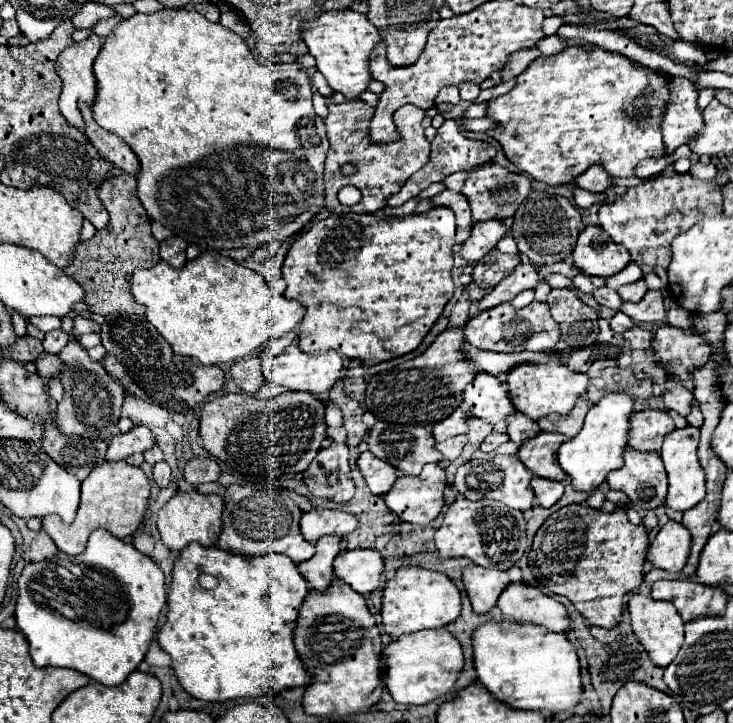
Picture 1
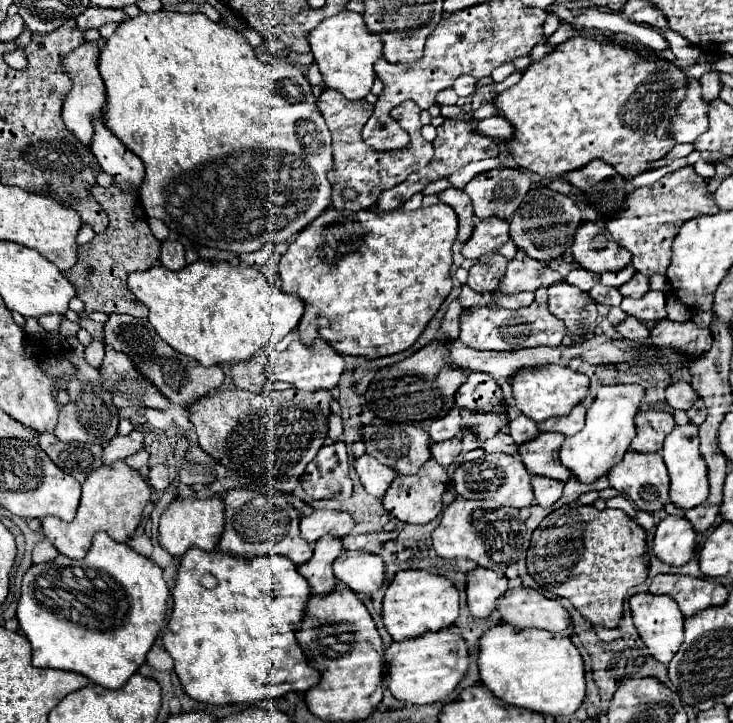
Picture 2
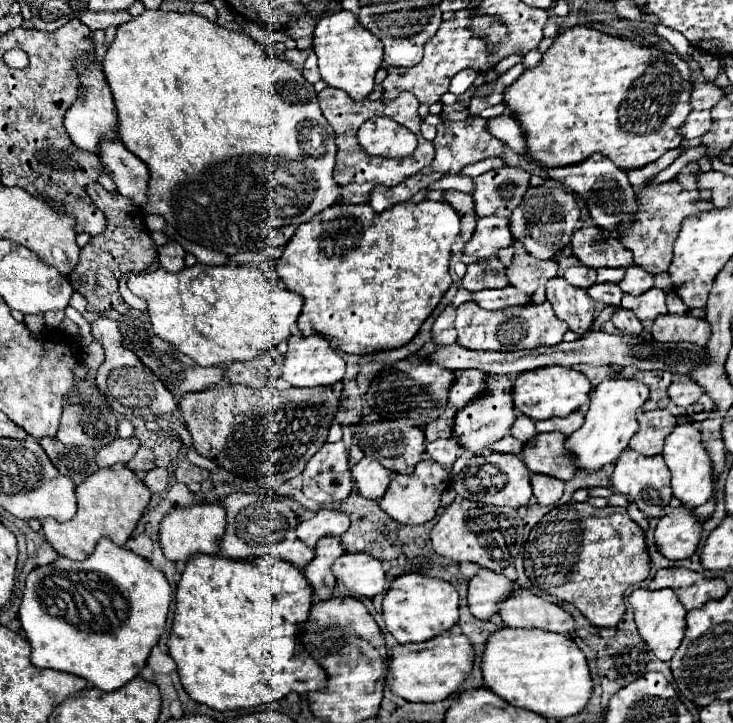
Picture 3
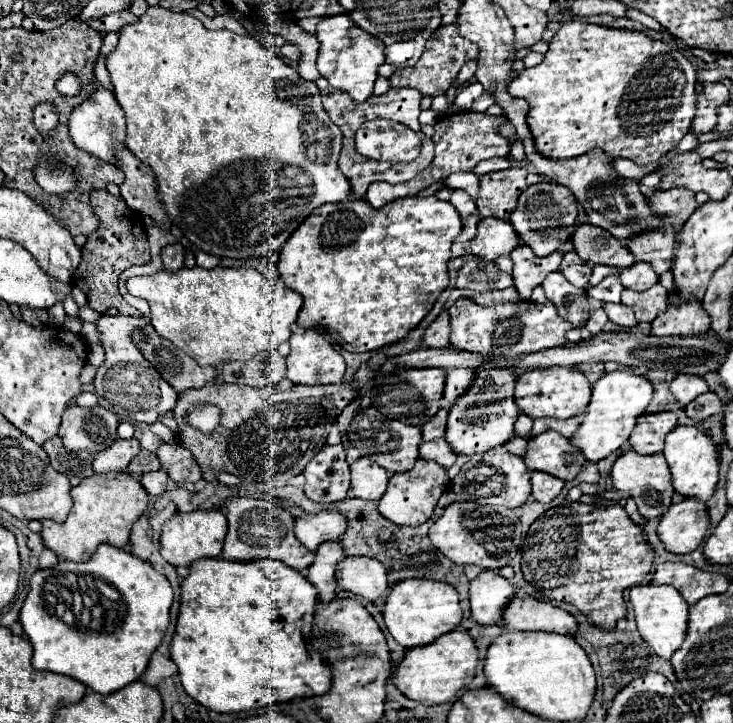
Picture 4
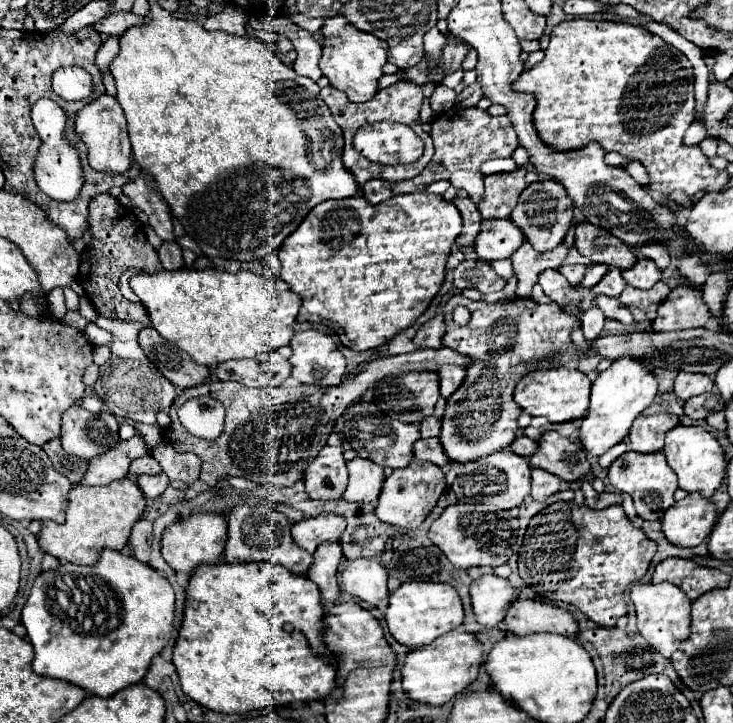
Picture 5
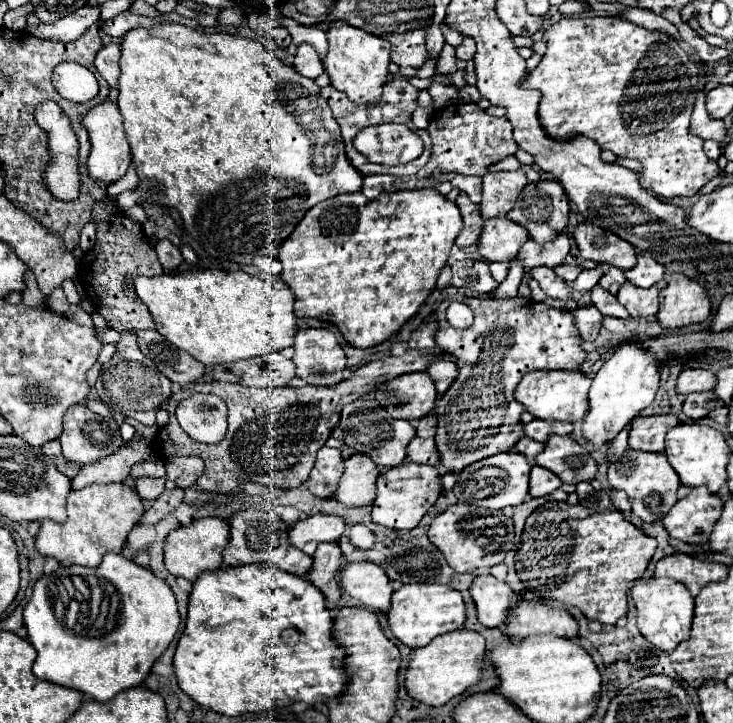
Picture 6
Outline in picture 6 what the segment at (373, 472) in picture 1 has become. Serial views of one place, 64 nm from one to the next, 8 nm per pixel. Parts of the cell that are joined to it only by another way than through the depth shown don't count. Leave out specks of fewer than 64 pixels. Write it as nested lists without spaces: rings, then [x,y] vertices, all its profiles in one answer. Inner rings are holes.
[[[354,454],[346,460],[346,472],[340,480],[336,500],[348,506],[368,506],[376,498],[378,466],[366,454]]]

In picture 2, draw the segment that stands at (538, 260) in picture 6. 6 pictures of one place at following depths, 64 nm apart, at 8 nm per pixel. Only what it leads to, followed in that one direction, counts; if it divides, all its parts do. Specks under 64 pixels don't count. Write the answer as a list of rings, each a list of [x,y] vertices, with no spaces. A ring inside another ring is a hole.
[[[520,252],[520,256],[516,256],[510,264],[508,270],[502,278],[502,286],[498,286],[498,290],[494,290],[494,298],[504,296],[504,294],[516,294],[516,292],[534,292],[540,286],[552,286],[554,282],[562,282],[564,278],[550,270],[544,262],[536,262],[528,256],[524,256]]]

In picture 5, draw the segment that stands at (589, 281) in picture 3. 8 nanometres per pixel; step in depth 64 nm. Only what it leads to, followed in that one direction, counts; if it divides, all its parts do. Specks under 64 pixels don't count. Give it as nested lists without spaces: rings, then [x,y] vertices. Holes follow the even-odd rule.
[[[564,264],[564,266],[560,266],[560,272],[566,276],[566,280],[572,284],[572,286],[578,286],[580,282],[582,282],[582,278],[584,278],[584,272],[586,272],[586,266],[582,266],[582,264]]]

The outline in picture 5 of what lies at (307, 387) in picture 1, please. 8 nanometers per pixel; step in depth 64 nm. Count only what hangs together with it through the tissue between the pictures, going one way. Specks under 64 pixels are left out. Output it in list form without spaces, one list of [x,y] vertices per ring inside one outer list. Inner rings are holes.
[[[318,330],[296,332],[290,340],[292,378],[302,384],[338,386],[346,372],[346,358],[340,354],[330,336]]]

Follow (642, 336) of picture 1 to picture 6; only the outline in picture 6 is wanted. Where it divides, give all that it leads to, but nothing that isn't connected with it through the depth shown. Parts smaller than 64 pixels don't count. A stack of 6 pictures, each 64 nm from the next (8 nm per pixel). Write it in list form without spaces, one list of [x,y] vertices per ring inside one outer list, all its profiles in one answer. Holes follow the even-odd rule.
[[[596,286],[592,290],[592,304],[604,314],[604,316],[614,316],[614,318],[630,318],[628,310],[616,300],[616,296],[612,296],[610,292],[602,290],[600,286]]]

